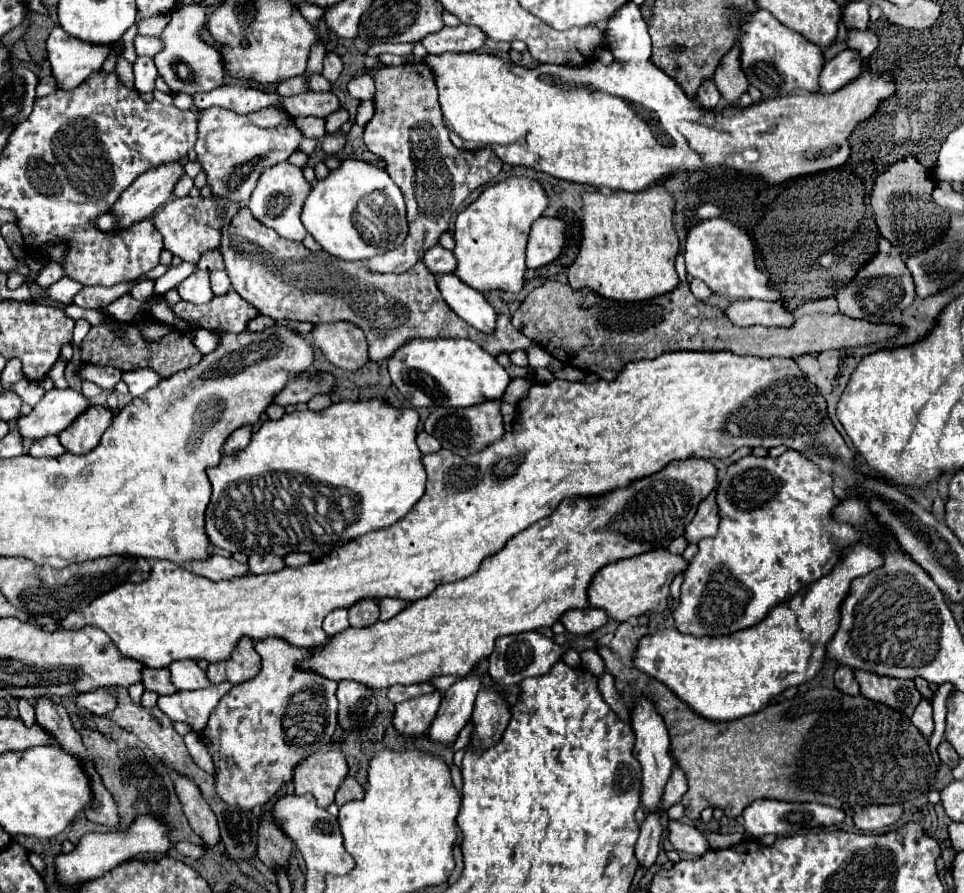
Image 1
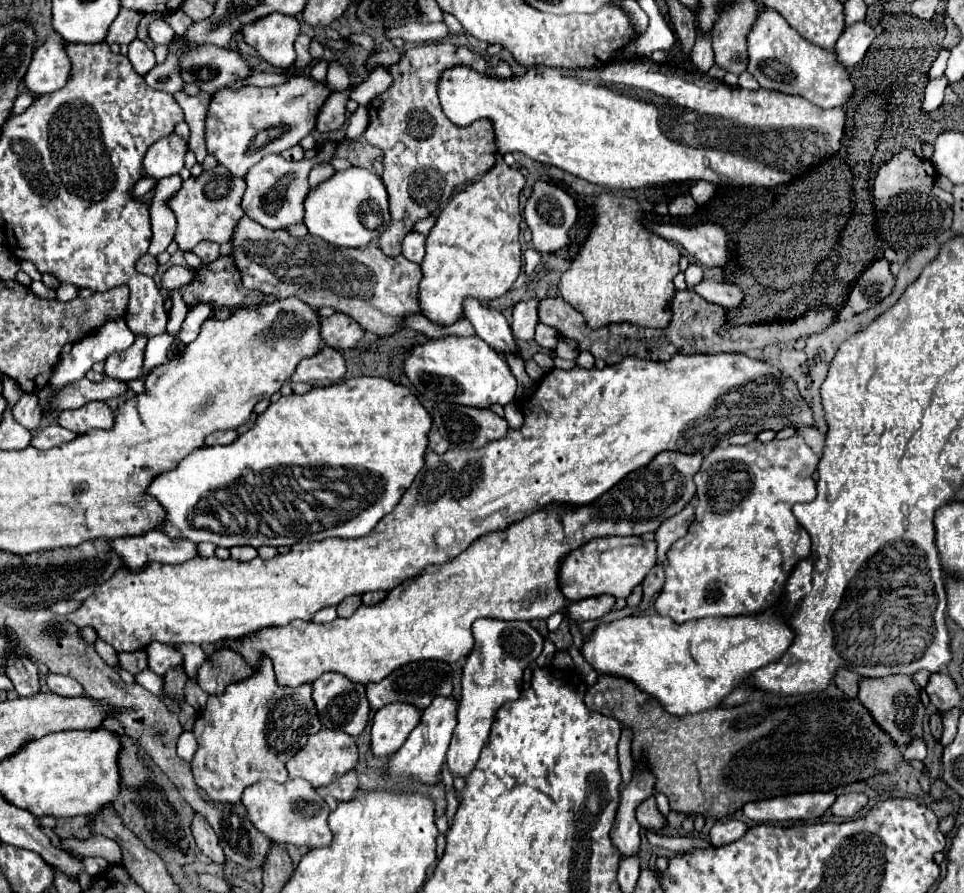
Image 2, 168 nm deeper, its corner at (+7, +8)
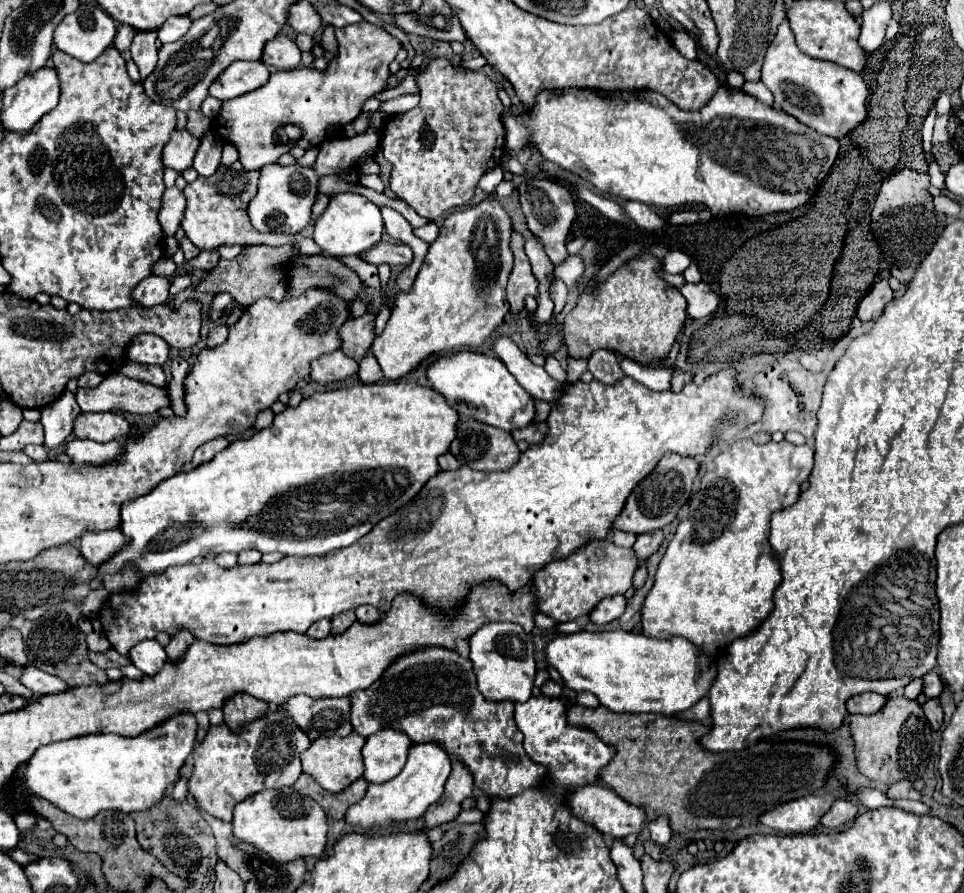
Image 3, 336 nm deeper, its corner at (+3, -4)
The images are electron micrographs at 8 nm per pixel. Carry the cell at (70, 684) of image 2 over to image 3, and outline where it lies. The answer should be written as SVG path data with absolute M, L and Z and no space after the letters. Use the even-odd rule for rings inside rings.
M26 666L22 670L20 682L24 686L28 686L36 694L58 694L58 692L68 690L68 684L62 678L46 674L46 672L42 672L42 670L34 668L34 666Z

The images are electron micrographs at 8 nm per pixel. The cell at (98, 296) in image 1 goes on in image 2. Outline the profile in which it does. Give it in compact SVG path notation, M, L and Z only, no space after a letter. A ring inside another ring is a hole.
M62 284L56 290L56 294L56 300L67 302L68 300L72 300L72 298L76 298L76 296L78 296L78 288L74 288L72 284Z

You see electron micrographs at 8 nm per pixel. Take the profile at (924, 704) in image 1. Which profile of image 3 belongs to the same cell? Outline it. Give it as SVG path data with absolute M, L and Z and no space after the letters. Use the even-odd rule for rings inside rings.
M900 780L890 786L888 790L890 798L906 798L906 800L920 800L920 792L914 788L910 780Z

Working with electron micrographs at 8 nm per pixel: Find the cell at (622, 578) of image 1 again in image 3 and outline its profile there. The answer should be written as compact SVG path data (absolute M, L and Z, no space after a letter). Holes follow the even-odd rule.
M592 540L574 550L568 558L554 560L534 574L536 598L540 600L538 608L558 622L576 620L578 616L590 614L600 600L626 594L632 588L632 578L638 566L640 562L632 548L620 548L610 540Z

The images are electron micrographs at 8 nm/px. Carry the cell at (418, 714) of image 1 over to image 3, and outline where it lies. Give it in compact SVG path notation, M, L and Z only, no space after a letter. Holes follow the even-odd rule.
M392 728L370 736L362 750L366 768L364 778L372 784L382 784L392 780L406 764L410 746L412 740L404 732L394 732Z

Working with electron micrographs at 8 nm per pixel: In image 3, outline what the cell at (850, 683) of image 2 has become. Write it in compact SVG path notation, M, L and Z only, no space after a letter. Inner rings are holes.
M862 692L862 694L850 696L850 700L846 702L846 710L850 714L874 714L884 706L884 702L886 702L886 696L882 694Z

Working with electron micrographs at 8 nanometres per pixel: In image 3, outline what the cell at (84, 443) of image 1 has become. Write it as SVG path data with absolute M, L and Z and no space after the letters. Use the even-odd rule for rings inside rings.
M78 414L74 420L76 438L94 442L120 440L130 430L130 424L120 414Z

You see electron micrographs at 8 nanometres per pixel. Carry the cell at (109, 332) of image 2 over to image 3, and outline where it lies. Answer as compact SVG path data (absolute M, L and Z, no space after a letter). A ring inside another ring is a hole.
M70 390L62 392L62 396L46 408L40 408L40 422L44 424L48 448L56 448L66 442L66 438L72 434L72 424L78 414L80 408L74 402L74 392Z

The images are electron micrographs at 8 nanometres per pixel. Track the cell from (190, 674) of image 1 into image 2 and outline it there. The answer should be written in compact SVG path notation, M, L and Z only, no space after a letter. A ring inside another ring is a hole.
M148 642L144 646L144 652L148 656L148 668L156 674L162 676L162 672L166 672L172 666L182 664L182 656L168 644L162 642Z

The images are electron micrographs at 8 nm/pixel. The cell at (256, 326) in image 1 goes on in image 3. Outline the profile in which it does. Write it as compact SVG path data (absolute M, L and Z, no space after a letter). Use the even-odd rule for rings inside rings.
M220 324L220 326L216 326L216 328L210 330L210 334L208 334L208 346L218 346L218 344L222 344L226 338L228 338L228 326Z

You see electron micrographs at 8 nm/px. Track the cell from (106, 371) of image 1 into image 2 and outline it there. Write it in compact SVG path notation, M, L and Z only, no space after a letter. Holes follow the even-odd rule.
M136 338L134 344L124 350L124 352L116 352L112 356L106 358L106 376L110 378L118 378L118 380L134 380L134 378L142 378L144 376L144 348L146 348L146 338Z

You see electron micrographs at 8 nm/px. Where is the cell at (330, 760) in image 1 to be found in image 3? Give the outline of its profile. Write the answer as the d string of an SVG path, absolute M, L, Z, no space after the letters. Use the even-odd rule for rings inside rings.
M350 734L346 738L330 736L330 738L316 738L308 750L302 752L302 772L312 776L326 792L338 794L344 788L348 788L354 780L358 780L364 772L364 760L362 760L362 748L364 738L358 734Z

